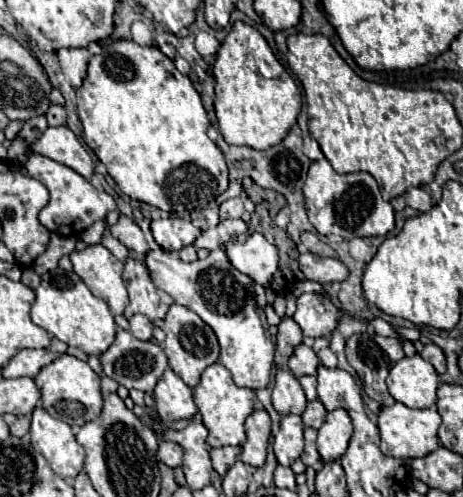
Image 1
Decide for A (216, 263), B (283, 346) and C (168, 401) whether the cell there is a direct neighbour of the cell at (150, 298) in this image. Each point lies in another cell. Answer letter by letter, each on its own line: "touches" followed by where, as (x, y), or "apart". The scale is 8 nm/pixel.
A: touches (155, 283)
B: apart
C: apart

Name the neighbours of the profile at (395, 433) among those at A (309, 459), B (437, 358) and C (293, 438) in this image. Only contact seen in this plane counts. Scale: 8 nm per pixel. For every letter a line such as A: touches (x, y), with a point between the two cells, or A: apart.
A: apart
B: apart
C: apart

